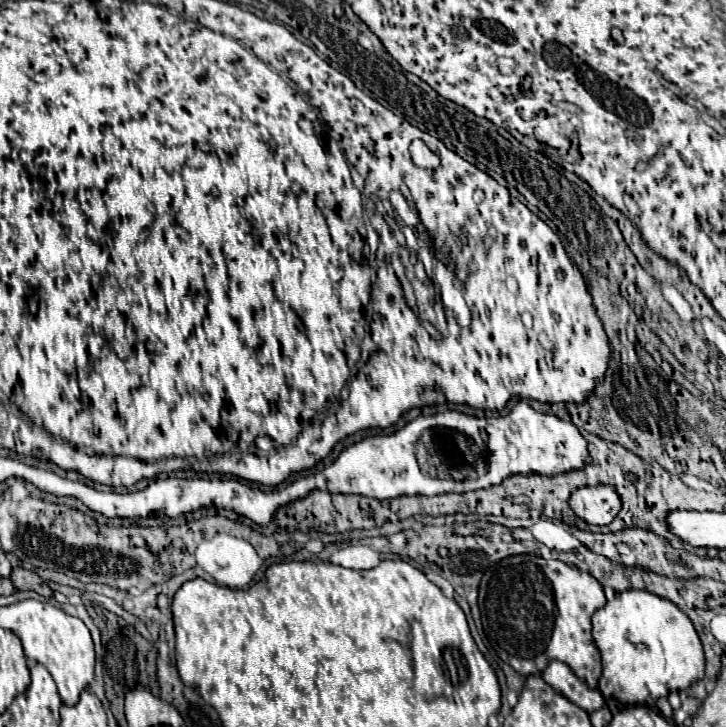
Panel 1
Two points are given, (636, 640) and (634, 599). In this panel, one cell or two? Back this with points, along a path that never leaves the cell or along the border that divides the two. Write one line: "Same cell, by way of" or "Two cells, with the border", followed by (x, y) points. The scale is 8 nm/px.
Same cell, by way of (633, 619)

